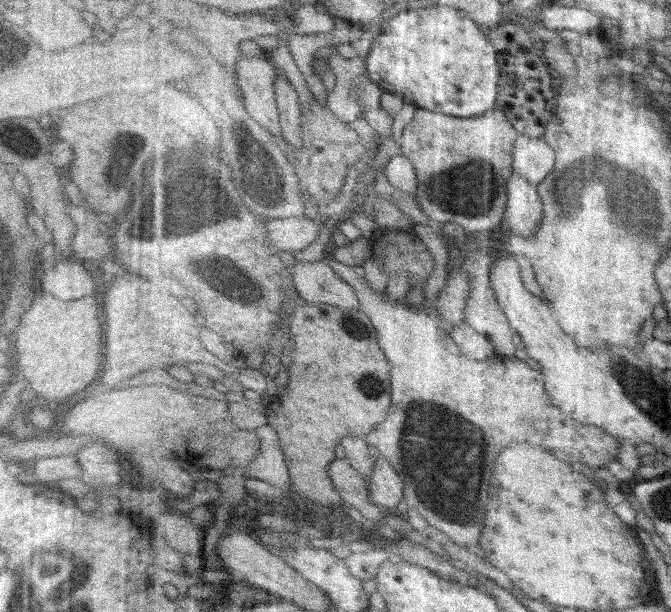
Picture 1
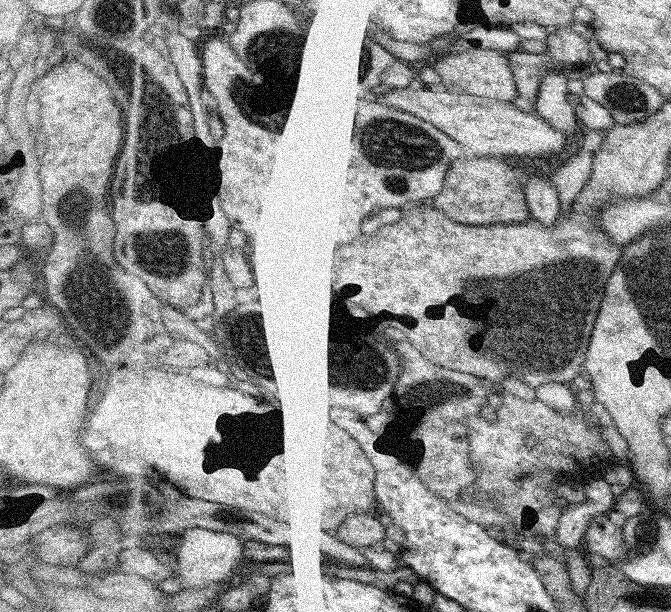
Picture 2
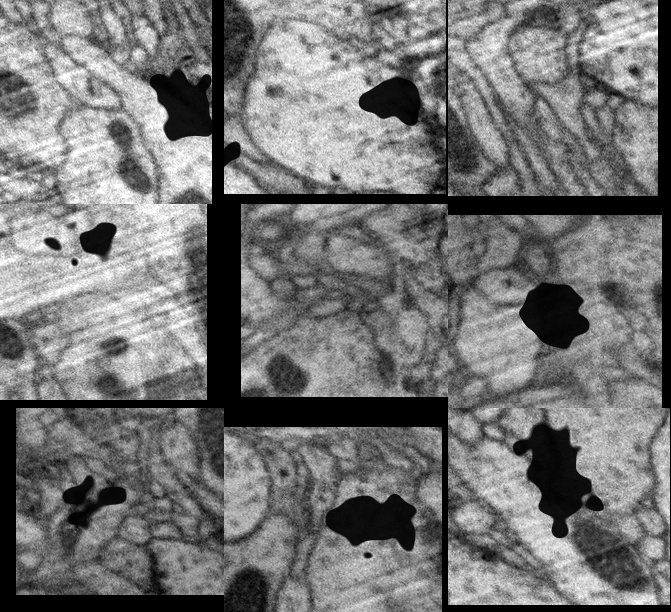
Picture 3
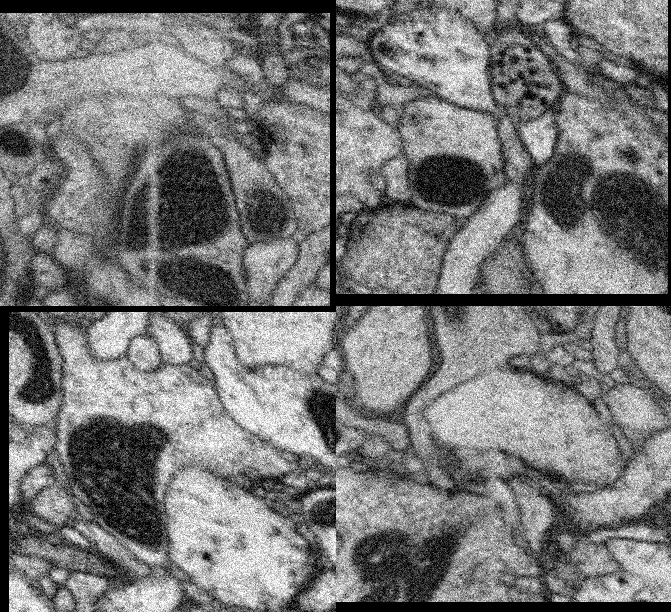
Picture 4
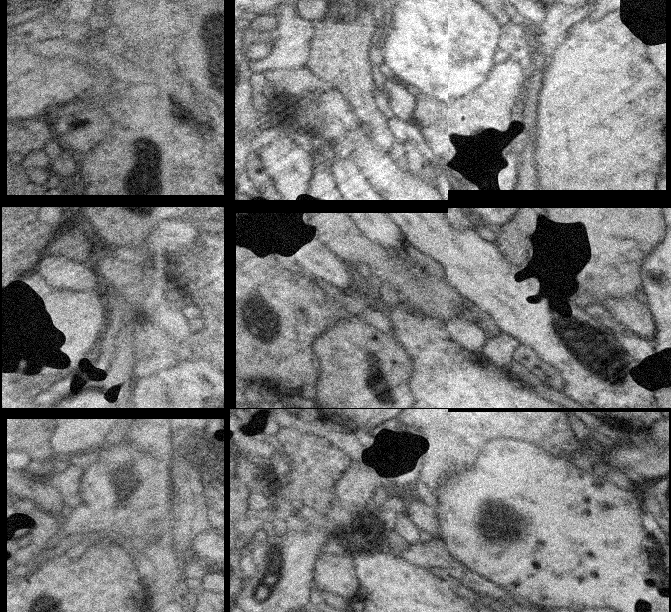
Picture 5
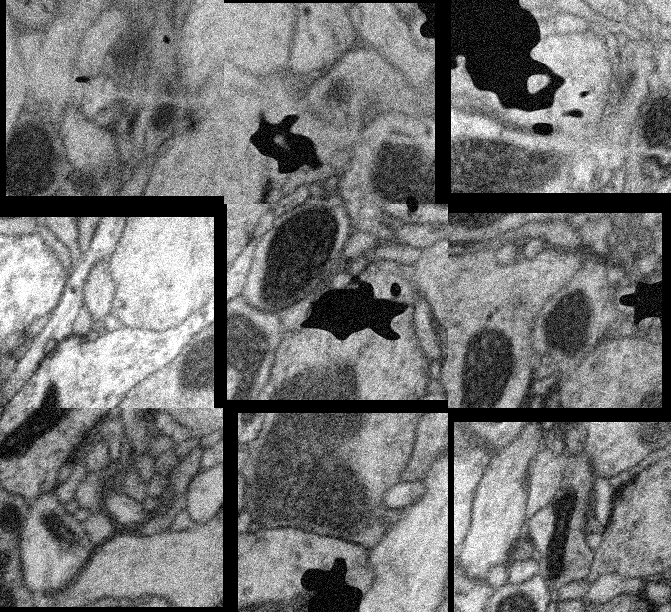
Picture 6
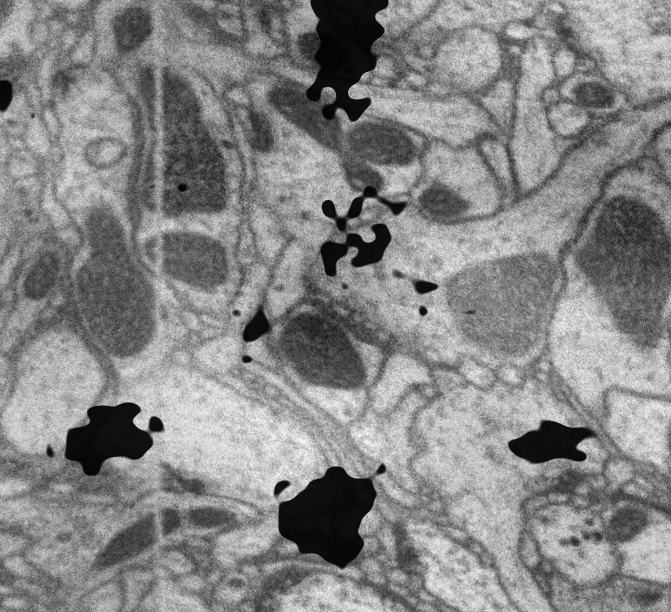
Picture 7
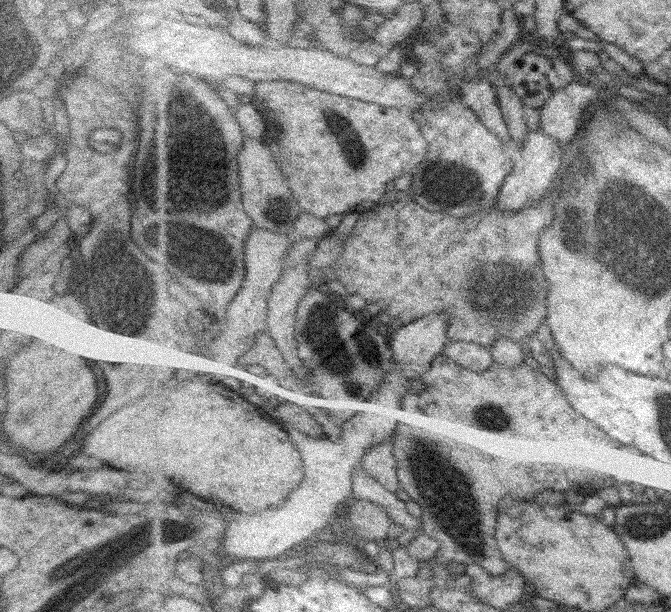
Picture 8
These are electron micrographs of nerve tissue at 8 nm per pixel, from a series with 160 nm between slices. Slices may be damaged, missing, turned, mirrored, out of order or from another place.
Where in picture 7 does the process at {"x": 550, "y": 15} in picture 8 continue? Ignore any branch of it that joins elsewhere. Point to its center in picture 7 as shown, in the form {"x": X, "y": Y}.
{"x": 538, "y": 151}

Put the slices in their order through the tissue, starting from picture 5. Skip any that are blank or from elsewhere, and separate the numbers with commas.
5, 3, 1, 4, 8, 7, 2, 6

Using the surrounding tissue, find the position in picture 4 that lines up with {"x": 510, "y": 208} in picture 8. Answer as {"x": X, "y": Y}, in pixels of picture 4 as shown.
{"x": 504, "y": 204}

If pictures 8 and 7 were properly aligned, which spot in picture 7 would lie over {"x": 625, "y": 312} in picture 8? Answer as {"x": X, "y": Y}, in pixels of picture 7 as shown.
{"x": 624, "y": 317}

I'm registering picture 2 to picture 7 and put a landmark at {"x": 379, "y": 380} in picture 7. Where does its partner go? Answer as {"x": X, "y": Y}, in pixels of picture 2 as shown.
{"x": 407, "y": 382}

